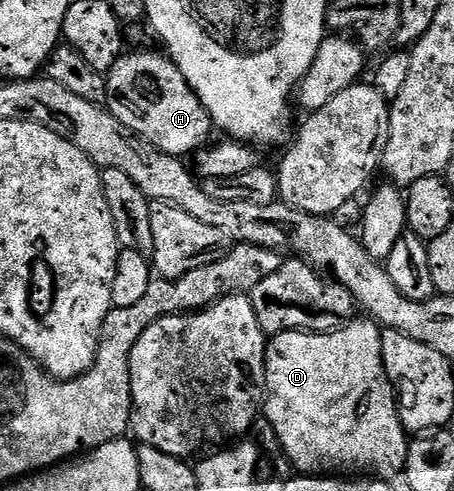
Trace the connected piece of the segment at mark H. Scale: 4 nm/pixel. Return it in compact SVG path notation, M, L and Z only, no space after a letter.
M146 50L129 54L119 58L106 74L105 105L110 113L160 152L190 156L203 149L211 141L210 114L188 80L184 80L178 65L169 57L157 58Z

